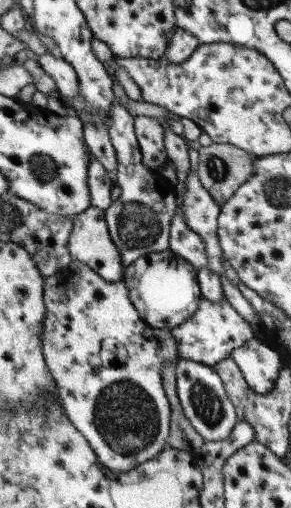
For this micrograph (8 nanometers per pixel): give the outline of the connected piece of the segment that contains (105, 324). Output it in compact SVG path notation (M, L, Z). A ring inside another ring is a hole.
M72 260L66 267L63 267L60 271L56 271L54 276L50 278L46 277L43 286L46 316L44 316L44 327L42 330L42 353L48 367L48 372L52 375L56 383L64 412L68 414L68 418L74 424L74 427L88 440L90 447L94 449L94 453L96 453L96 457L100 461L100 465L106 467L109 473L124 473L130 471L130 469L134 469L134 467L140 466L144 462L158 458L160 452L168 445L167 441L171 424L171 405L163 388L162 368L164 368L164 362L174 360L176 356L180 356L171 330L156 329L147 325L140 318L138 310L134 308L134 304L128 298L128 289L123 280L114 282L106 281L104 278L98 276L98 273L94 272L88 264L84 264L82 261Z

